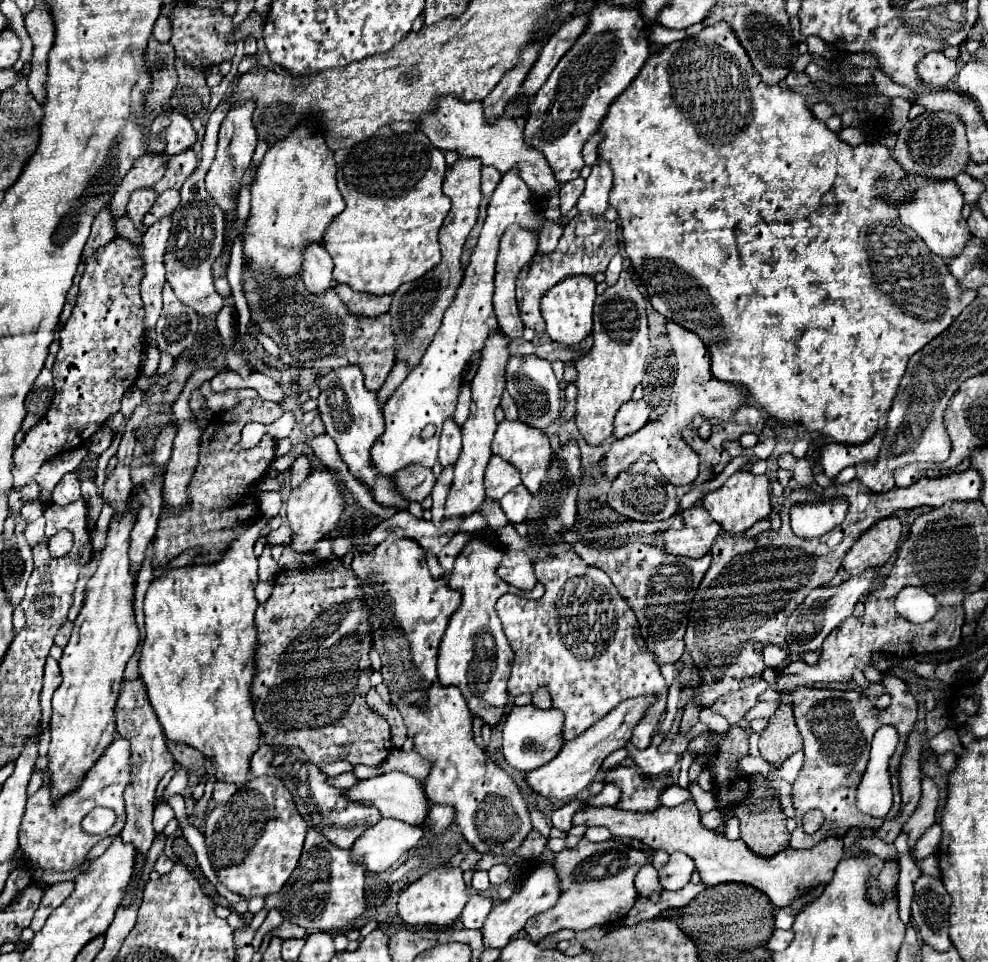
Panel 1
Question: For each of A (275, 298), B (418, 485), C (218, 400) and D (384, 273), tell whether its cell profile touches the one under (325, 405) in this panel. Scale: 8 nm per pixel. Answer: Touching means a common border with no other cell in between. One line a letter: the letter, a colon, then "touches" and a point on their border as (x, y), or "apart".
A: touches (361, 374)
B: touches (398, 490)
C: apart
D: apart

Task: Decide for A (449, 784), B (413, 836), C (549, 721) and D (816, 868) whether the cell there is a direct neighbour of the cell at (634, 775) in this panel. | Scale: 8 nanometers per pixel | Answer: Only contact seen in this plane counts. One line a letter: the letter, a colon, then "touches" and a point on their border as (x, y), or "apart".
A: apart
B: apart
C: apart
D: touches (637, 811)

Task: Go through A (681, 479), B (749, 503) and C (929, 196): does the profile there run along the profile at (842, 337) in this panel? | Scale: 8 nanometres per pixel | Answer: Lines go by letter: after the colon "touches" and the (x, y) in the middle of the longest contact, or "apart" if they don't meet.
A: touches (709, 358)
B: apart
C: touches (913, 229)

